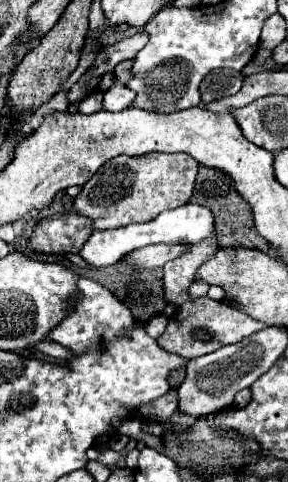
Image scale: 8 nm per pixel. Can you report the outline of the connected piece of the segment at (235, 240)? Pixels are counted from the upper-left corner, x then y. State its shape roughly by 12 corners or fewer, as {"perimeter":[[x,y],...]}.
{"perimeter":[[201,165],[191,203],[211,209],[219,247],[269,243],[227,173]]}

